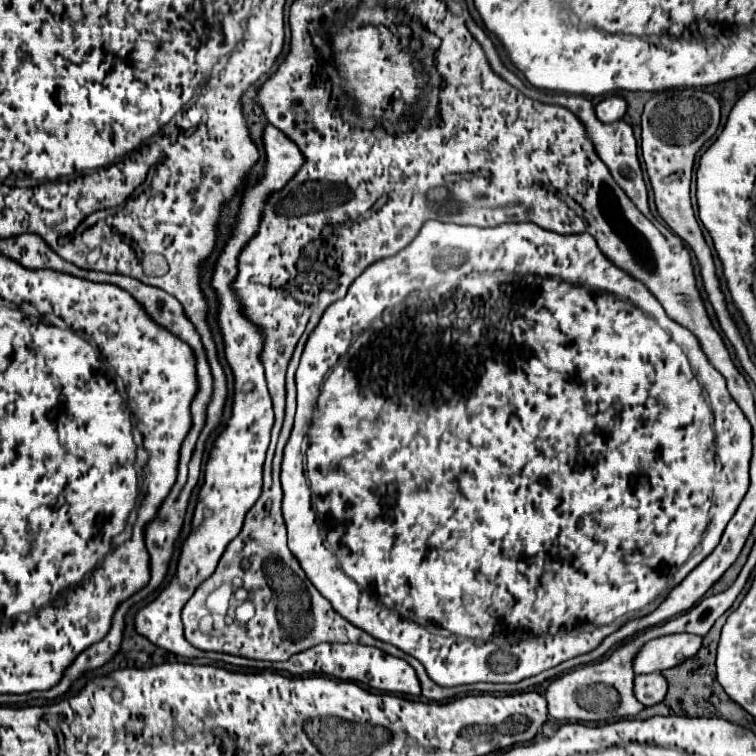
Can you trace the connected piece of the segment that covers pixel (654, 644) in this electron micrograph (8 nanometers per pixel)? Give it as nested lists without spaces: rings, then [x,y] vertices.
[[[677,633],[677,635],[667,635],[655,641],[649,641],[643,649],[641,655],[633,661],[635,673],[657,673],[665,671],[671,667],[677,667],[685,659],[693,657],[703,643],[701,635],[693,633]]]

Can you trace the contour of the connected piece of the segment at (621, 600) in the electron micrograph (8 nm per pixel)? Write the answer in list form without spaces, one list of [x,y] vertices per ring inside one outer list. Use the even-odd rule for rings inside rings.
[[[427,221],[421,227],[419,235],[405,249],[401,249],[393,257],[385,257],[385,259],[379,259],[373,265],[369,265],[353,281],[345,299],[349,299],[349,303],[341,303],[341,299],[339,299],[325,309],[319,325],[311,331],[311,335],[305,343],[303,357],[301,357],[301,363],[299,363],[299,369],[295,375],[297,413],[295,413],[295,425],[293,425],[291,437],[285,445],[283,463],[281,463],[281,485],[283,485],[283,507],[281,509],[283,509],[285,523],[289,523],[289,527],[287,527],[289,549],[301,563],[309,581],[317,587],[317,591],[325,599],[331,601],[335,611],[339,611],[353,625],[371,633],[375,639],[391,643],[391,645],[399,647],[401,651],[419,659],[435,683],[439,683],[443,687],[455,687],[455,685],[465,685],[465,683],[517,683],[521,679],[539,675],[541,671],[547,671],[567,659],[589,653],[595,647],[599,647],[599,643],[605,637],[609,637],[613,631],[623,627],[627,621],[641,617],[639,609],[645,607],[645,615],[651,613],[653,609],[657,609],[659,601],[665,601],[669,591],[673,587],[677,587],[717,547],[725,525],[735,515],[735,511],[737,511],[739,503],[743,501],[747,487],[749,487],[749,463],[751,463],[751,451],[753,451],[751,423],[747,421],[745,413],[739,409],[735,399],[729,395],[723,375],[703,355],[699,341],[691,335],[691,331],[677,325],[675,321],[671,321],[665,315],[663,307],[653,299],[653,295],[649,295],[649,289],[641,281],[633,279],[629,273],[625,273],[623,269],[609,263],[609,259],[605,259],[605,255],[599,251],[595,239],[589,233],[557,235],[557,233],[545,231],[533,223],[505,223],[499,227],[483,229],[483,227],[471,227],[471,225]],[[303,439],[305,439],[305,465],[303,465],[303,451],[301,451]]]

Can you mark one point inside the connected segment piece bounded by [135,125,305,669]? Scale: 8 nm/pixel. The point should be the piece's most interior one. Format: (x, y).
(232, 486)

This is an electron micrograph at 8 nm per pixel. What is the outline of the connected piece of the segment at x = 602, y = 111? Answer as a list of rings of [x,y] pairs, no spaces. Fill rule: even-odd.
[[[607,97],[595,107],[595,115],[601,123],[615,123],[625,115],[625,101],[621,97]]]

